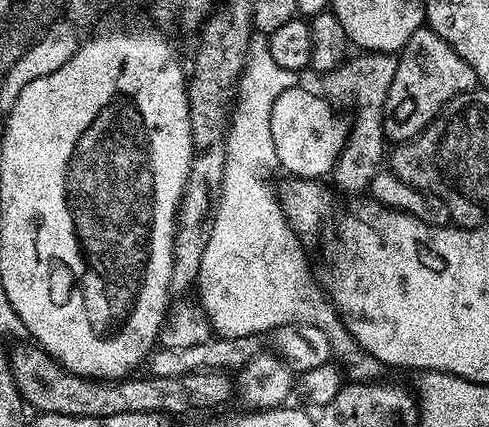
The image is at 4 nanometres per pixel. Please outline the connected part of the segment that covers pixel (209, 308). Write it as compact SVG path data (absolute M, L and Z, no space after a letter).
M255 31L250 38L246 64L242 67L242 77L238 79L236 103L226 129L226 161L222 189L218 195L218 207L214 210L212 234L208 238L208 246L204 246L204 258L200 262L196 288L197 291L202 291L201 308L210 320L211 329L219 337L245 333L266 334L266 331L269 333L282 328L287 322L319 327L327 334L333 355L339 356L337 359L348 369L349 379L354 382L370 382L381 377L378 375L384 372L383 364L354 341L352 334L343 326L341 316L335 312L333 303L324 295L323 289L321 292L314 286L314 280L310 277L310 266L306 262L306 252L302 249L303 241L287 222L282 205L278 203L275 185L270 185L262 177L269 174L270 168L279 167L276 150L273 149L272 134L269 132L269 116L273 103L280 94L295 87L299 80L299 73L284 70L284 66L273 60L267 33Z

